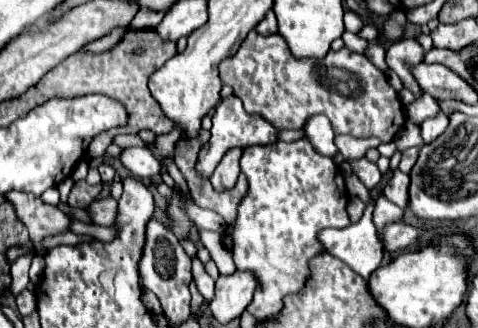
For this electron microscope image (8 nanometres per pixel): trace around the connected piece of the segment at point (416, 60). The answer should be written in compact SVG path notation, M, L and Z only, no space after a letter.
M400 40L394 46L388 48L386 52L386 64L390 66L392 72L396 72L404 84L404 88L408 88L414 98L420 98L424 92L418 86L416 78L412 76L412 66L424 62L424 48L420 46L420 42L414 40Z

